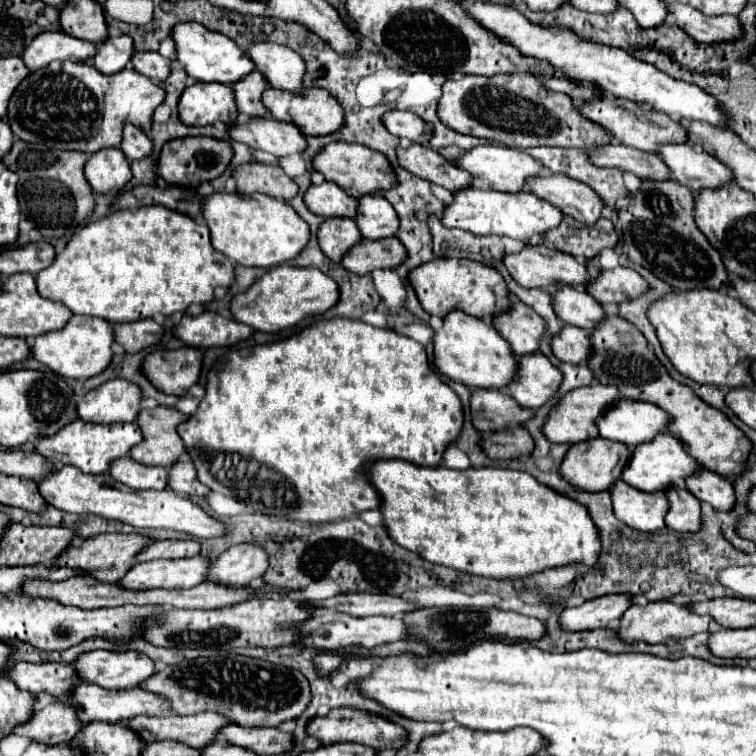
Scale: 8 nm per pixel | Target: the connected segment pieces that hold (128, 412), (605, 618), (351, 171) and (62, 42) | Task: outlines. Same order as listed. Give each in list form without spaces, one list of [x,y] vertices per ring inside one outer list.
[[[112,379],[90,391],[78,403],[80,419],[92,423],[118,423],[130,421],[134,423],[140,413],[142,389],[126,379]]]
[[[602,595],[588,599],[578,607],[566,607],[558,619],[564,631],[586,631],[596,627],[610,627],[618,623],[622,613],[630,607],[630,595]]]
[[[344,141],[330,143],[314,159],[314,169],[320,171],[328,181],[340,185],[342,189],[358,191],[358,195],[376,195],[376,193],[388,191],[394,185],[398,185],[398,177],[392,169],[390,161],[386,159],[386,155],[374,151],[366,145],[356,145],[356,143],[344,143]]]
[[[46,31],[38,35],[22,55],[26,67],[32,71],[44,69],[52,61],[90,61],[96,55],[96,45],[76,39],[64,31]]]

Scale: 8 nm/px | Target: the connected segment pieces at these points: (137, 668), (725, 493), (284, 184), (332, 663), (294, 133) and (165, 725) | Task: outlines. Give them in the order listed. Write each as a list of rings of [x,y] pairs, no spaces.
[[[90,651],[74,663],[82,681],[104,689],[138,687],[156,673],[156,663],[140,651]]]
[[[702,469],[702,473],[698,477],[688,477],[686,487],[700,501],[710,503],[716,511],[732,511],[734,509],[734,503],[736,503],[734,485],[728,479],[722,479],[716,473],[710,473],[708,469]]]
[[[246,163],[234,171],[234,177],[238,179],[238,193],[244,197],[264,193],[274,199],[290,201],[298,195],[298,185],[282,171],[280,165]]]
[[[324,653],[324,655],[318,655],[314,661],[316,661],[316,665],[320,667],[322,673],[334,673],[334,671],[338,671],[338,667],[340,667],[340,663],[342,663],[342,657]]]
[[[254,117],[248,125],[234,123],[230,129],[232,139],[250,145],[252,149],[260,149],[272,153],[276,157],[286,157],[292,153],[302,153],[308,143],[306,135],[296,129],[296,125],[286,125],[284,121],[276,121],[270,117]]]
[[[198,713],[194,717],[134,717],[130,721],[124,721],[122,725],[134,729],[140,737],[144,737],[146,743],[172,739],[188,747],[202,749],[214,743],[218,733],[226,725],[230,725],[230,721],[220,713]]]

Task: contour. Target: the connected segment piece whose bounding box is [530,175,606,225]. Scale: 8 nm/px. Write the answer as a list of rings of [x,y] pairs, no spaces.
[[[566,175],[536,177],[530,181],[530,191],[584,225],[596,225],[596,221],[602,217],[602,211],[606,209],[606,203],[598,193]]]

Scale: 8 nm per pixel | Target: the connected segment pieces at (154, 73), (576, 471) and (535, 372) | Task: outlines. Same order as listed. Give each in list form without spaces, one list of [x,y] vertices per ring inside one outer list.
[[[138,51],[132,57],[132,65],[138,73],[150,77],[154,83],[162,85],[170,75],[170,59],[154,51]]]
[[[598,437],[596,441],[582,441],[582,443],[576,443],[570,447],[570,451],[566,453],[566,457],[560,465],[560,473],[574,487],[586,489],[590,493],[608,491],[622,477],[622,469],[626,467],[630,455],[632,455],[632,451],[626,443],[618,443],[618,441],[610,441],[610,439],[602,439],[602,437]]]
[[[542,353],[520,357],[518,363],[518,379],[508,387],[508,393],[518,401],[518,405],[538,409],[552,401],[564,379],[562,371]]]

